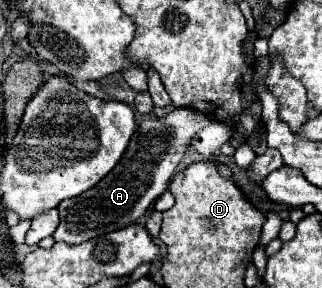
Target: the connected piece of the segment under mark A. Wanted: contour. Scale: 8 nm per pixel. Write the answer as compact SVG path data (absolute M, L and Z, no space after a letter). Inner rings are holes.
M174 108L160 120L144 120L134 132L124 158L102 182L76 198L60 202L60 224L52 238L66 244L82 244L90 238L134 224L168 188L184 150L190 146L192 136L206 124L210 124L210 120L192 108Z

